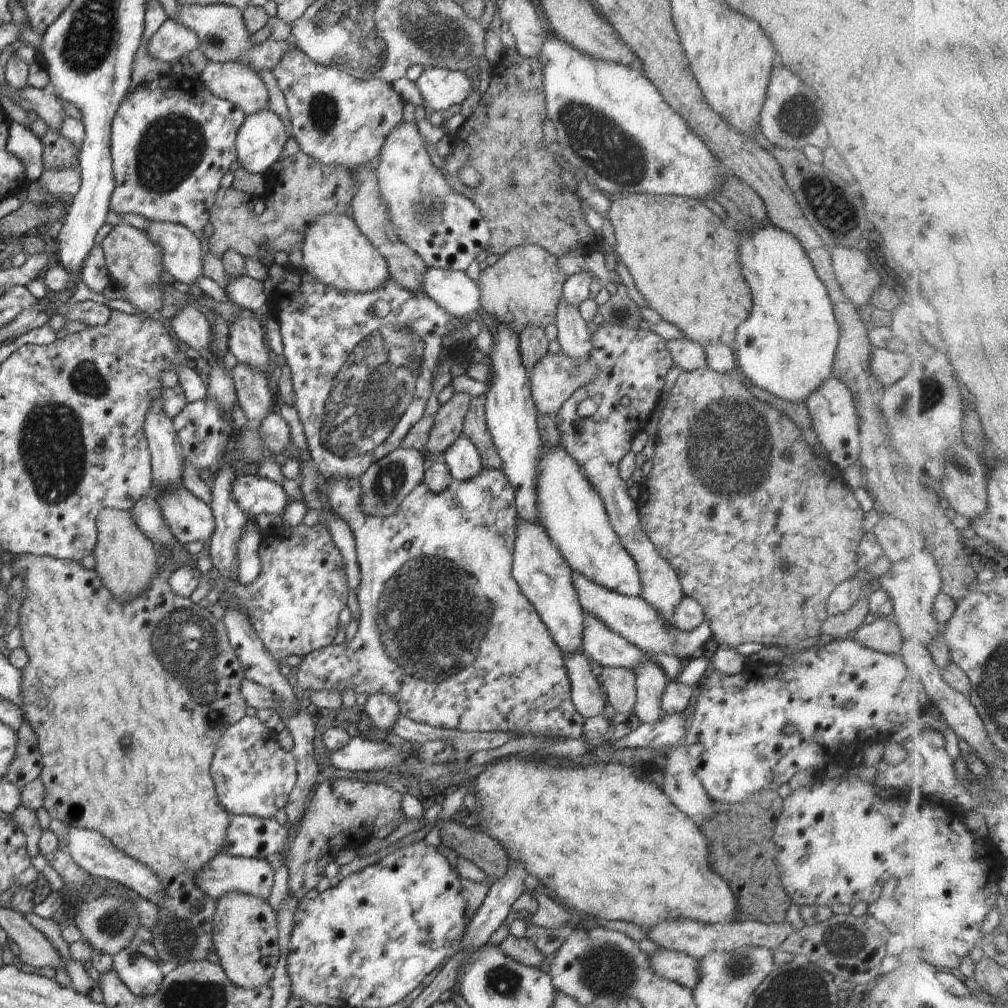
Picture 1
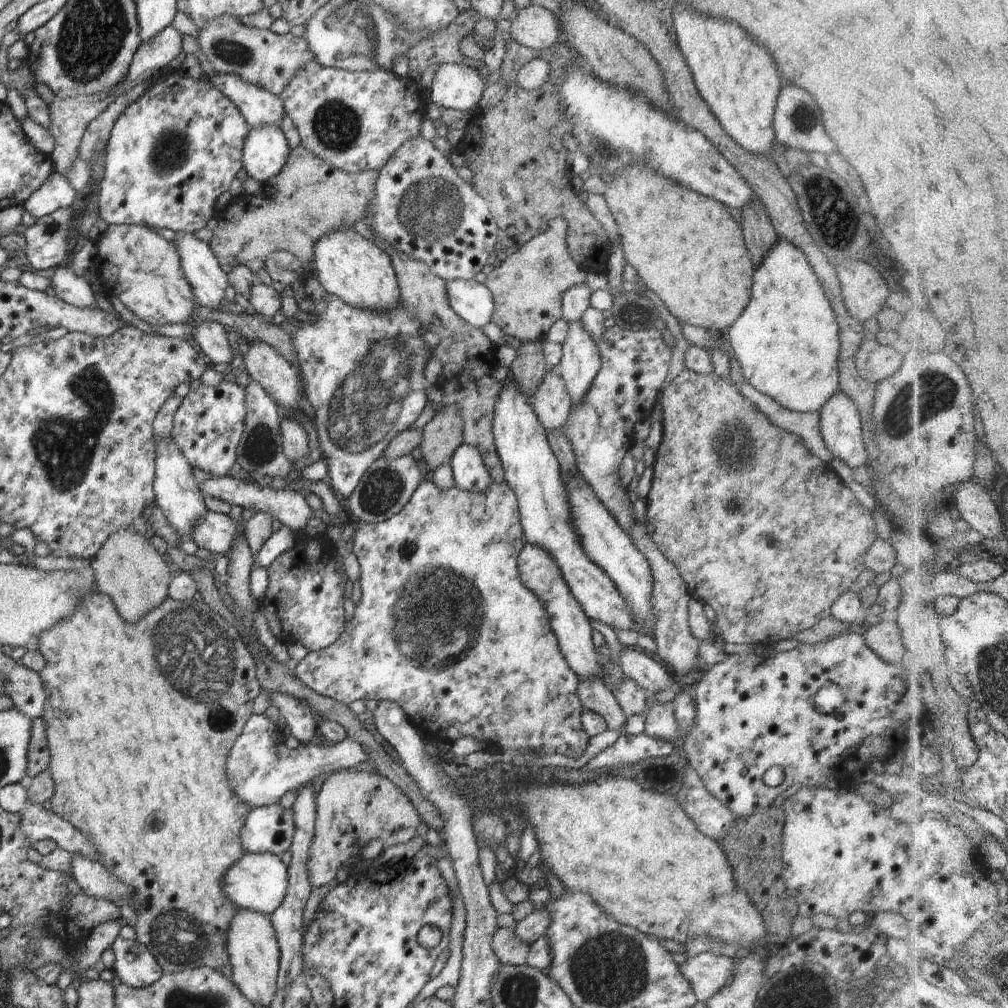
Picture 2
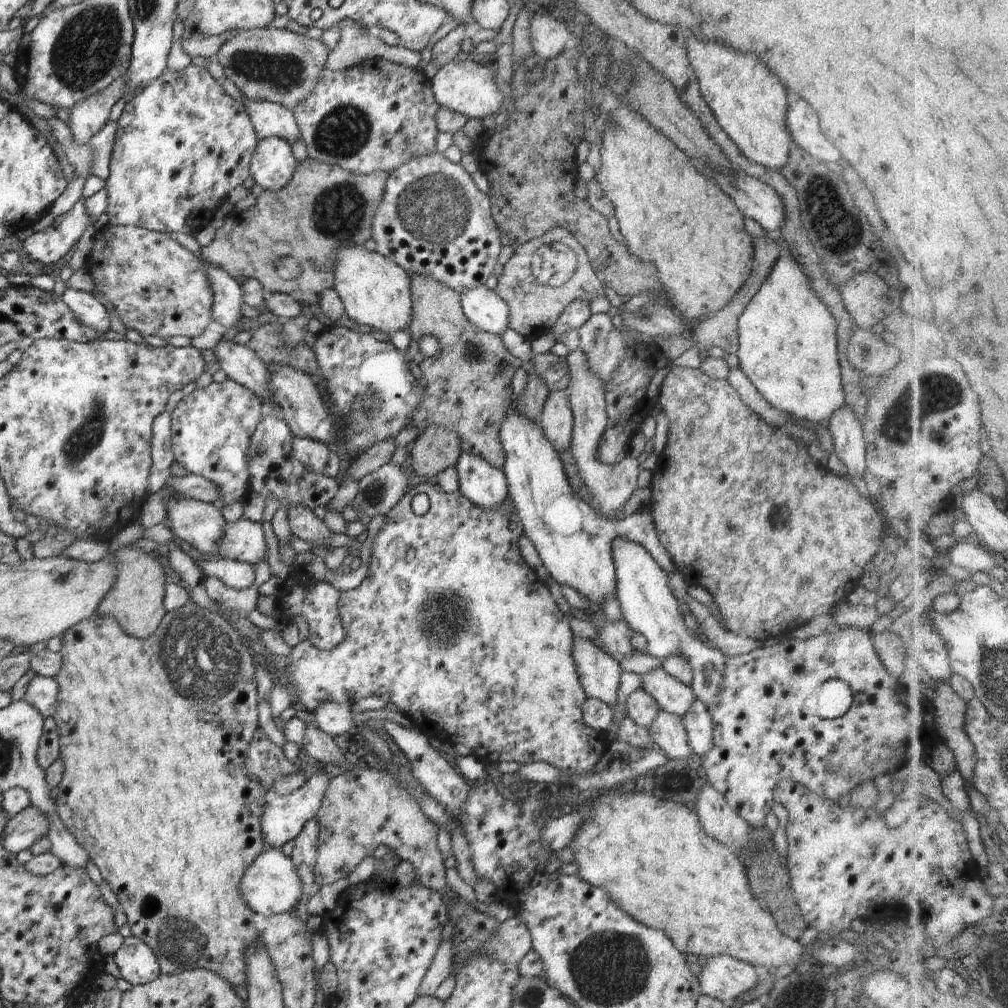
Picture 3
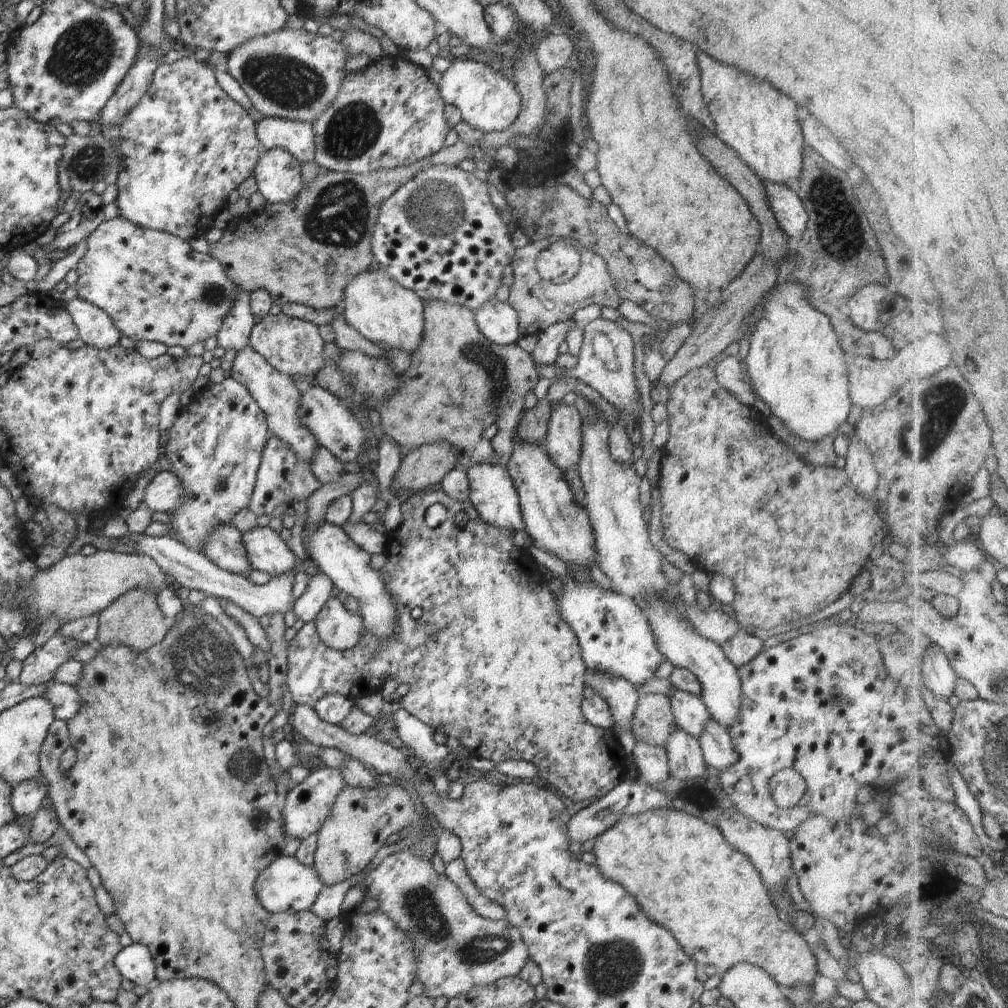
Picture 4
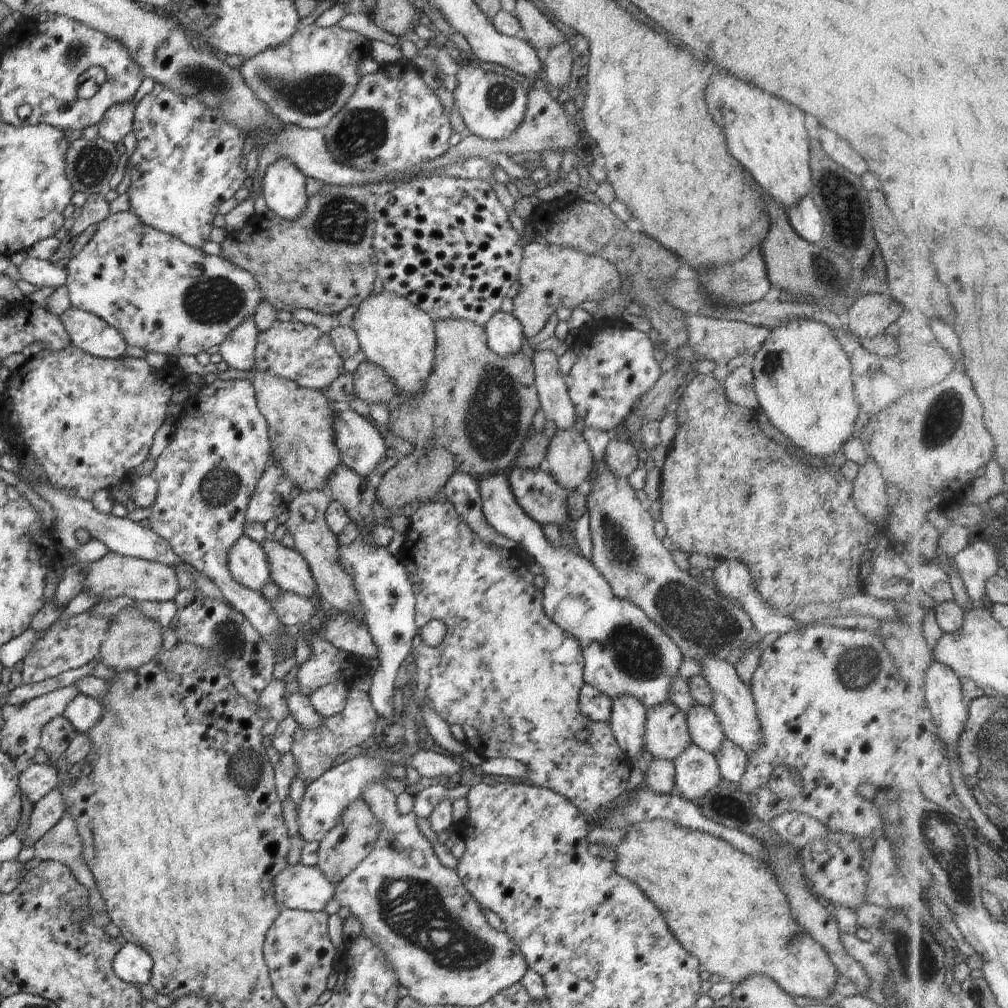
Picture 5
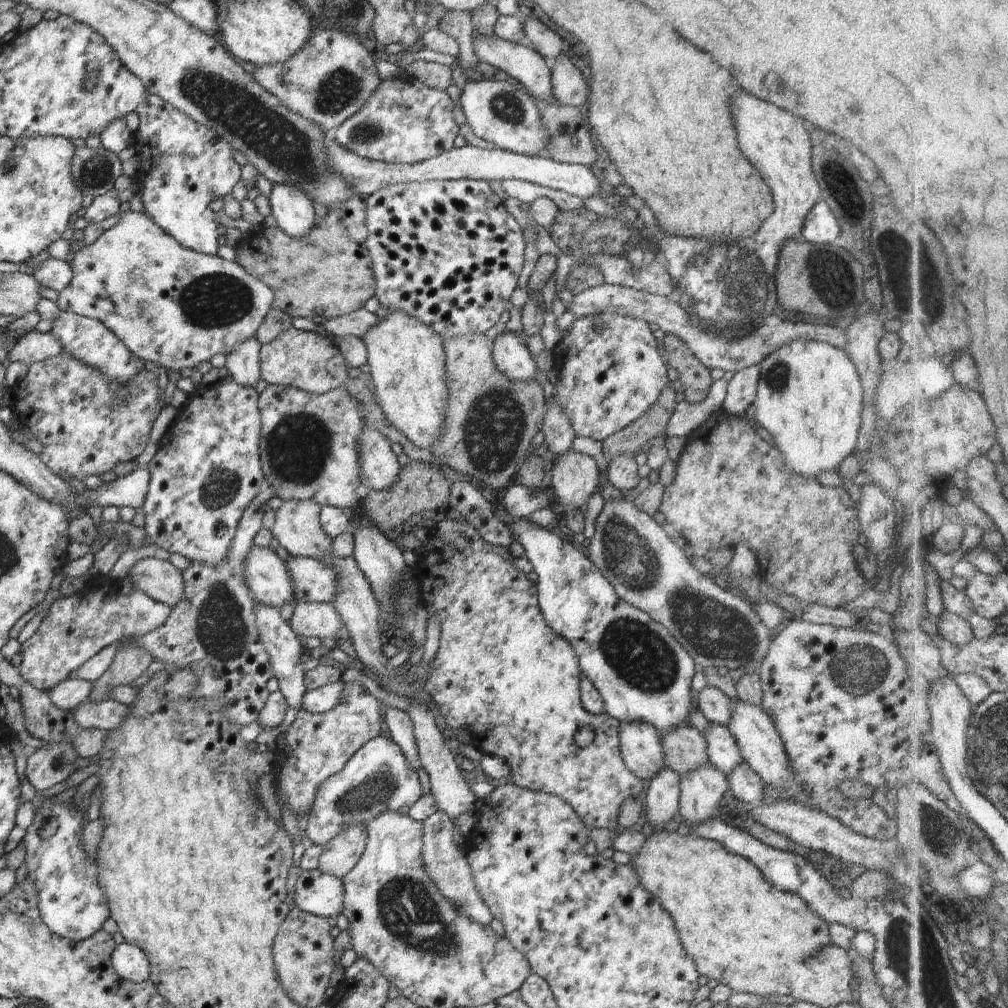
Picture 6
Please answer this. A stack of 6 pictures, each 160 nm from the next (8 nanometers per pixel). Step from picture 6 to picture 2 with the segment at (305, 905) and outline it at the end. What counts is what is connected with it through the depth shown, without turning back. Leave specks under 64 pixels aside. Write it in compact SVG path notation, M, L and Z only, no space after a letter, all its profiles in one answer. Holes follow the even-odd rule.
M244 853L223 874L221 888L223 893L238 906L261 912L269 917L280 906L288 886L288 869L280 855L272 853Z

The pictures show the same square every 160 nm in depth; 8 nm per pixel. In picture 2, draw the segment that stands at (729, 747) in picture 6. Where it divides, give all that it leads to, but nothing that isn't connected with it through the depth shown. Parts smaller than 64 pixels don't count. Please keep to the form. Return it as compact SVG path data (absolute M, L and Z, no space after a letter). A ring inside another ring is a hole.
M621 646L618 664L626 677L639 684L648 694L666 690L674 682L665 666L660 665L646 653L636 647Z

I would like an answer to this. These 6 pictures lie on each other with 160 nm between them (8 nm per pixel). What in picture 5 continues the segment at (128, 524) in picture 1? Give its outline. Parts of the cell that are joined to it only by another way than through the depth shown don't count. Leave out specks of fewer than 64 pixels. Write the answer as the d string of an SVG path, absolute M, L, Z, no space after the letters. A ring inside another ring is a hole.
M124 607L117 614L110 616L111 623L101 644L99 659L102 664L114 670L134 670L150 662L162 650L163 628L138 607Z

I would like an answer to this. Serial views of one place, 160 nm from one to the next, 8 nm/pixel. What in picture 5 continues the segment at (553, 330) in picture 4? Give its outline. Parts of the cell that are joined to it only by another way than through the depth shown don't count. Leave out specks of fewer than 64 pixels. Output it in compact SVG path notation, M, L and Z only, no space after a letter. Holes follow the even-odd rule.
M551 350L535 351L535 385L545 418L552 420L558 429L574 427L577 412L570 400L567 386L559 369L558 357Z

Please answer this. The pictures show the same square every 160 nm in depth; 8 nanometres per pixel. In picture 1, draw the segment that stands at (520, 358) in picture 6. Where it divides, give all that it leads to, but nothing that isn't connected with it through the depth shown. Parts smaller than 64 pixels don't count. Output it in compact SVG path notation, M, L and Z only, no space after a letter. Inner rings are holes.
M428 267L423 274L424 281L421 284L421 290L424 291L438 306L453 314L457 319L462 316L478 314L480 308L480 291L477 284L470 279L464 271L455 271L448 269L437 269Z

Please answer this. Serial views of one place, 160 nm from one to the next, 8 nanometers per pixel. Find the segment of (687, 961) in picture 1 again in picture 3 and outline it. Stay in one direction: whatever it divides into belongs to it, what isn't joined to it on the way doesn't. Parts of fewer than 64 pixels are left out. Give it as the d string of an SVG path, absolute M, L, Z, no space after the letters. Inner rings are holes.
M728 954L711 956L701 967L697 977L701 994L723 1003L731 1003L755 986L762 974L754 965Z

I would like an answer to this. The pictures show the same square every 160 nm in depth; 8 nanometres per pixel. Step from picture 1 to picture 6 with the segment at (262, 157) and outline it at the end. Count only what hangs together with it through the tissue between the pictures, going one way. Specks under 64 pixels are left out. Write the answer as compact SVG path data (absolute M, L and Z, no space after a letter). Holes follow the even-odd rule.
M273 184L270 208L276 225L290 238L304 238L310 234L316 213L313 201L292 184Z

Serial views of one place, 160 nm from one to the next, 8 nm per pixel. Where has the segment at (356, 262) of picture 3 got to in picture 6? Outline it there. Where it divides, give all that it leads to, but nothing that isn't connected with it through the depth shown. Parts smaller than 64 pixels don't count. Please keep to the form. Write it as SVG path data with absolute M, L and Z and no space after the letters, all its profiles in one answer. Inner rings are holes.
M395 310L382 315L361 342L367 349L370 366L366 379L375 389L384 416L412 444L431 450L441 433L447 409L443 338L417 318Z

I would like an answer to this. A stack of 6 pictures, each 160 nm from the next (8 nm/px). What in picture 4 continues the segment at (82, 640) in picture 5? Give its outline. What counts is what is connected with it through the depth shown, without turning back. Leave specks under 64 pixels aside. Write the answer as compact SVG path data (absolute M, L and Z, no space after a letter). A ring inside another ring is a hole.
M54 634L46 644L35 648L32 654L23 660L18 682L26 686L38 686L54 680L55 670L60 663L72 659L76 646L82 645L88 644Z

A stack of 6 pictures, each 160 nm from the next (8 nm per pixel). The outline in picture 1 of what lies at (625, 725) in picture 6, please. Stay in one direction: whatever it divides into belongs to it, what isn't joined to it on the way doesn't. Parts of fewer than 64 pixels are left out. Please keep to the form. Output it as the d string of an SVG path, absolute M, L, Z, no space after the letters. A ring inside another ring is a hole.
M518 516L515 524L515 541L513 542L512 578L518 583L522 594L534 605L542 622L548 627L554 642L563 654L581 650L583 625L583 608L579 603L572 578L572 570L565 562L563 554L554 546L550 537L544 532L540 523L533 523Z

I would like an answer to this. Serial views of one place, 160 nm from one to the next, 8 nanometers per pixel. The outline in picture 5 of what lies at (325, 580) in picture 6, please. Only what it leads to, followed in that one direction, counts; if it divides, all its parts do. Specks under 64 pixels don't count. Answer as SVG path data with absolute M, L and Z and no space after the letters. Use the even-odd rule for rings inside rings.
M271 537L259 544L264 550L270 565L271 580L282 591L290 591L301 597L319 600L317 584L310 572L308 563L296 550L282 545Z

